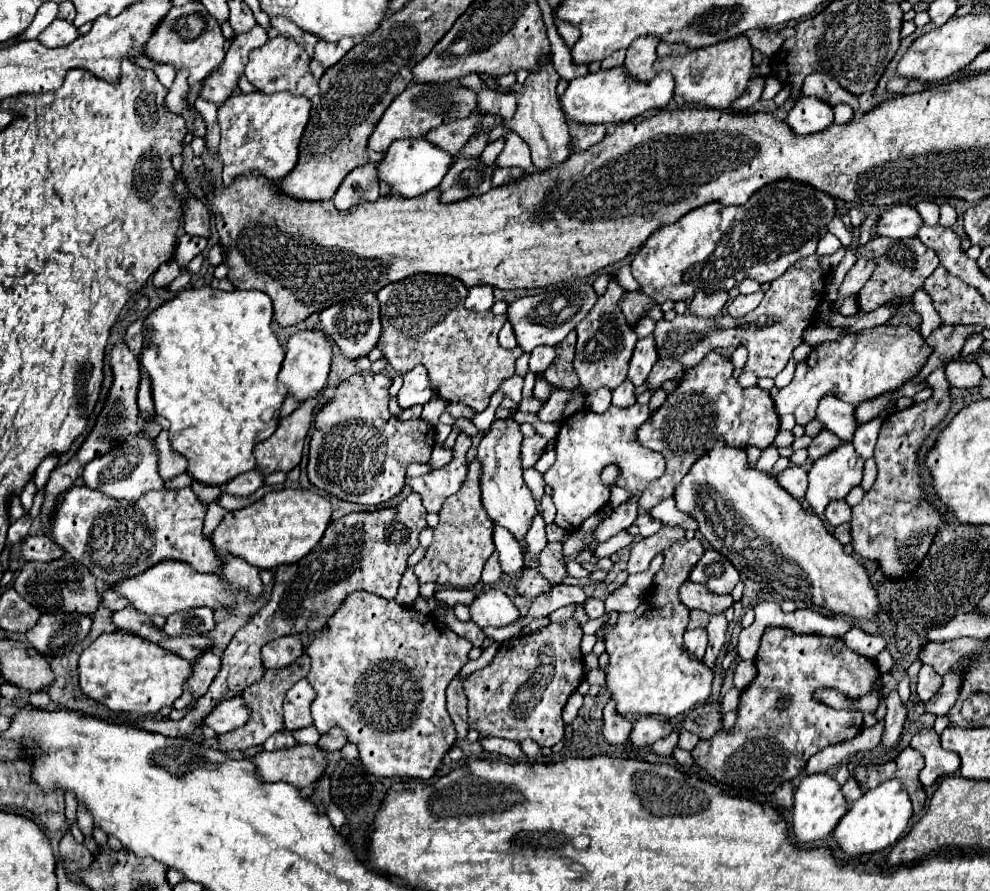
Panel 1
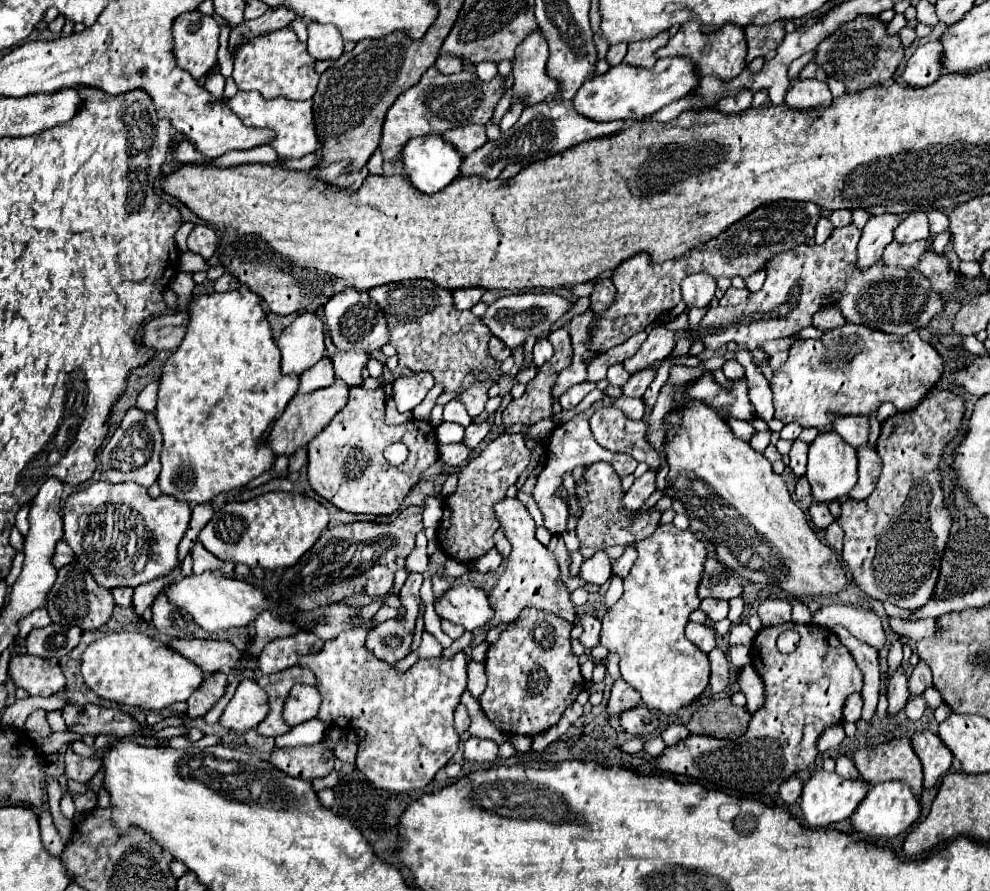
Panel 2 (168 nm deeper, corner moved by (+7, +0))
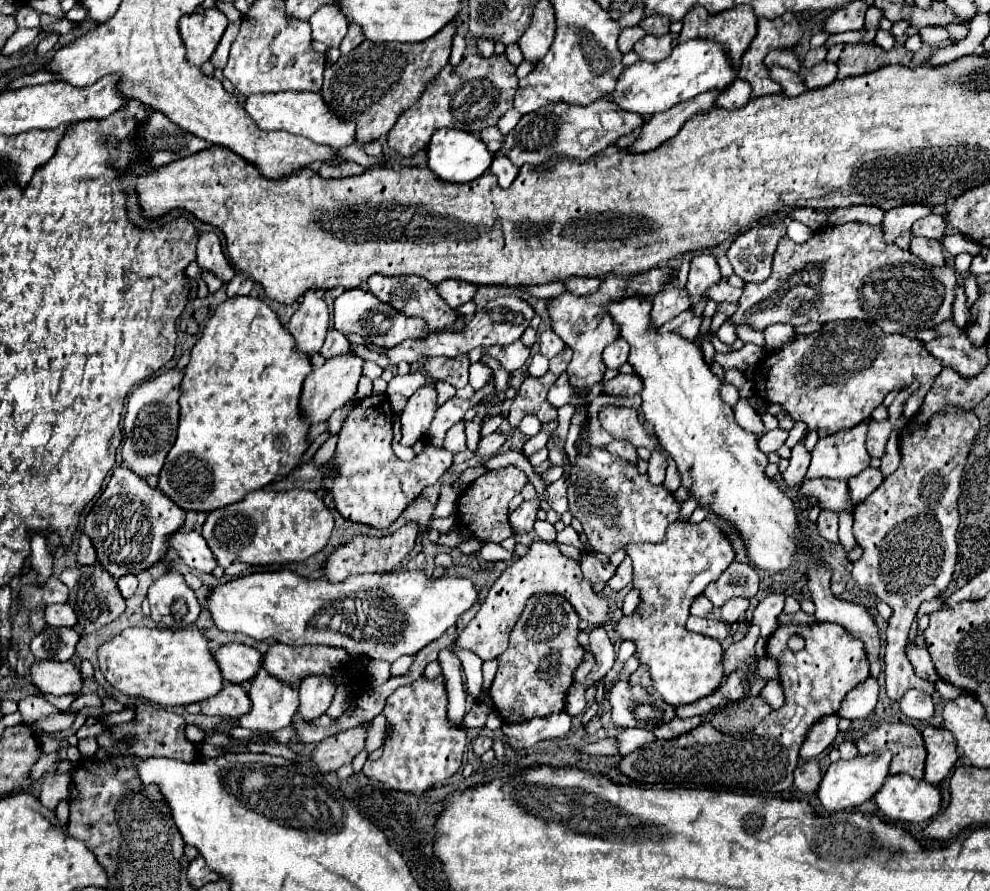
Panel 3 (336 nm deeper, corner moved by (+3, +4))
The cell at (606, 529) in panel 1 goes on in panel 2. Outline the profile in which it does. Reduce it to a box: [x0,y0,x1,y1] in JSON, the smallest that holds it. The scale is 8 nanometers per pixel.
[623,469,655,511]

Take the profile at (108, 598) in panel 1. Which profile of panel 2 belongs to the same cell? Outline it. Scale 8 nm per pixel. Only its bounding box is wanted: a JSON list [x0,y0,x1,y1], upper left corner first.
[113,587,133,607]

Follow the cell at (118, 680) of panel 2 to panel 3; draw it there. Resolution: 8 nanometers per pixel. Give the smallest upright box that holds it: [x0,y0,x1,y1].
[97,627,223,707]

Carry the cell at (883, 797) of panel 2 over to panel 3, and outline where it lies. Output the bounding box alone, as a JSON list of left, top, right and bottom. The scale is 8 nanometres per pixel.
[873,773,941,823]

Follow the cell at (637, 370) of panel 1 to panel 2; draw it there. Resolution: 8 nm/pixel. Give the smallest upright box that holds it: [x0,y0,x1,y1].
[623,327,675,373]

